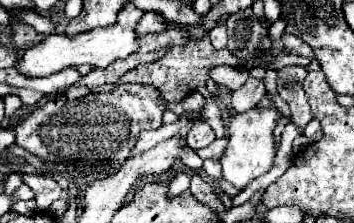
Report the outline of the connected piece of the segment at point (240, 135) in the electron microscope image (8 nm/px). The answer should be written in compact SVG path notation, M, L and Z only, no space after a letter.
M249 109L245 113L237 113L229 127L229 147L221 157L223 179L235 185L237 189L245 189L255 177L267 173L273 167L275 157L275 143L273 143L273 129L277 123L277 115L273 109Z

